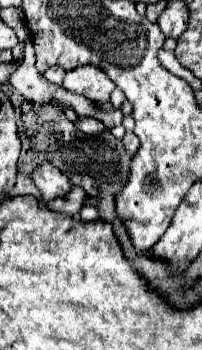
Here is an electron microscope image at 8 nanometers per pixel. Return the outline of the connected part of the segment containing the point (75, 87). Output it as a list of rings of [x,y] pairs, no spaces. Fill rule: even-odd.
[[[81,66],[65,74],[63,88],[75,94],[83,94],[95,104],[109,102],[109,94],[113,92],[113,80],[103,72],[103,68],[95,66]]]

